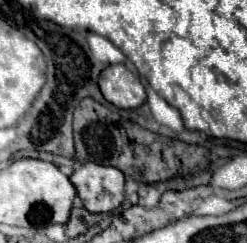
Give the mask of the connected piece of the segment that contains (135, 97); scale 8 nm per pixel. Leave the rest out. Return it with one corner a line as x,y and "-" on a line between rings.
110,65
98,79
104,99
120,109
136,109
146,101
146,89
126,65

